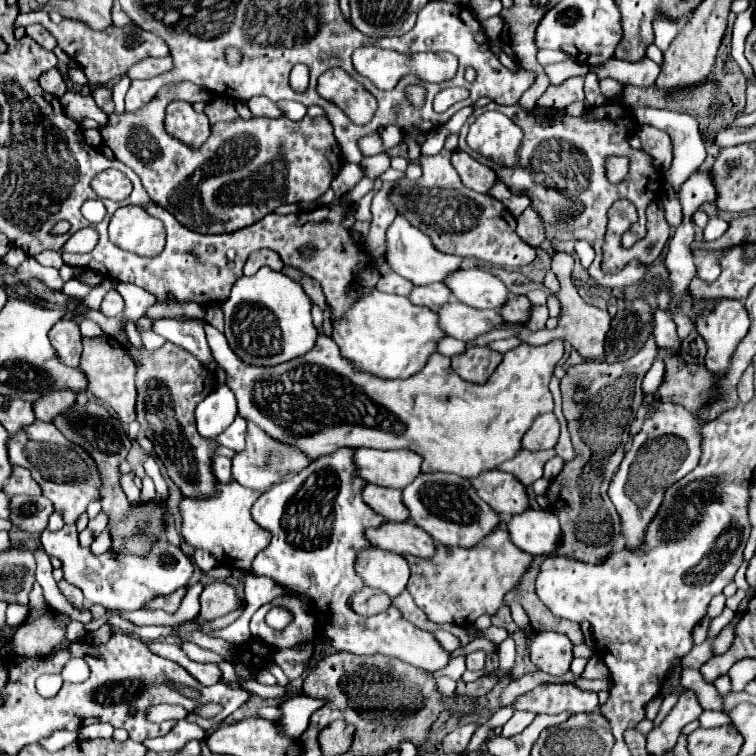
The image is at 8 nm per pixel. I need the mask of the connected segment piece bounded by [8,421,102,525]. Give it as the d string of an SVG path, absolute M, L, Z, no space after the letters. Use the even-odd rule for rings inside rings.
M36 421L34 425L30 425L28 429L20 431L10 439L8 455L12 465L20 465L32 471L32 477L40 483L44 497L54 503L54 511L62 513L66 525L74 525L78 517L86 511L88 503L102 499L100 497L102 479L98 465L94 463L86 449L68 441L56 429L56 425Z

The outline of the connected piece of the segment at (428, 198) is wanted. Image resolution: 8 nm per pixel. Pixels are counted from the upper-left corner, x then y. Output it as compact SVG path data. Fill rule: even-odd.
M444 149L438 155L424 155L420 161L424 169L422 179L412 183L412 189L408 191L396 187L392 191L392 201L414 227L432 239L436 249L460 257L490 261L498 267L524 267L534 261L534 249L530 245L524 245L524 241L520 241L516 235L516 219L500 201L492 199L490 195L474 193L462 185L460 175L450 161L450 151ZM440 155L446 155L446 165L434 161Z

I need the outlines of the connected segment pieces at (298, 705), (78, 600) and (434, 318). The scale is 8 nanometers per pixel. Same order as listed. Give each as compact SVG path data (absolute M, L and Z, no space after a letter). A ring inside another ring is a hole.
M306 695L286 699L286 703L282 705L284 717L278 721L278 725L284 729L284 733L300 737L310 723L310 715L318 711L322 705L326 705L326 699L314 699Z
M60 581L58 583L58 587L60 587L60 591L62 591L62 595L74 605L74 607L78 607L78 609L84 609L84 595L82 595L82 591L78 589L78 587L74 587L74 585L70 585L68 581Z
M378 289L362 295L348 317L334 323L332 333L344 359L370 375L376 375L378 371L382 379L408 379L418 373L444 337L446 333L440 329L438 315L432 309L414 305L408 297L382 293Z

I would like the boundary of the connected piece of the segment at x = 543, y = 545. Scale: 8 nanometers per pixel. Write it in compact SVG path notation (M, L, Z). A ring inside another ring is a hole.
M528 509L508 521L512 543L532 555L550 555L560 545L558 517L544 509Z

